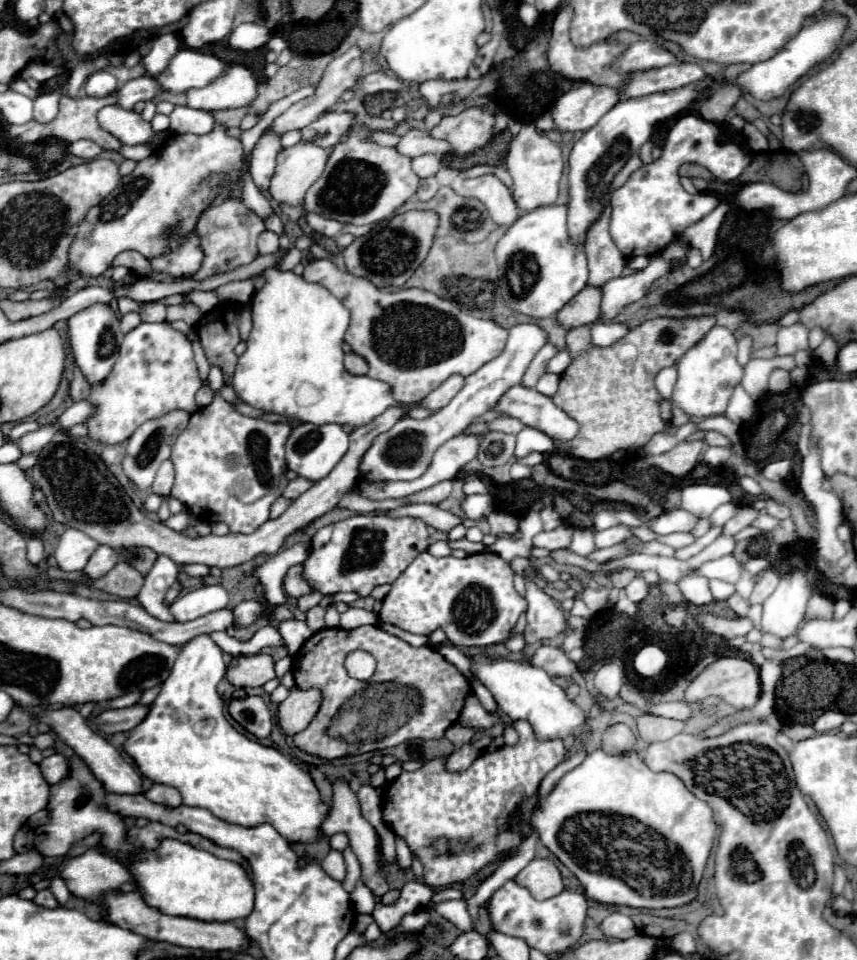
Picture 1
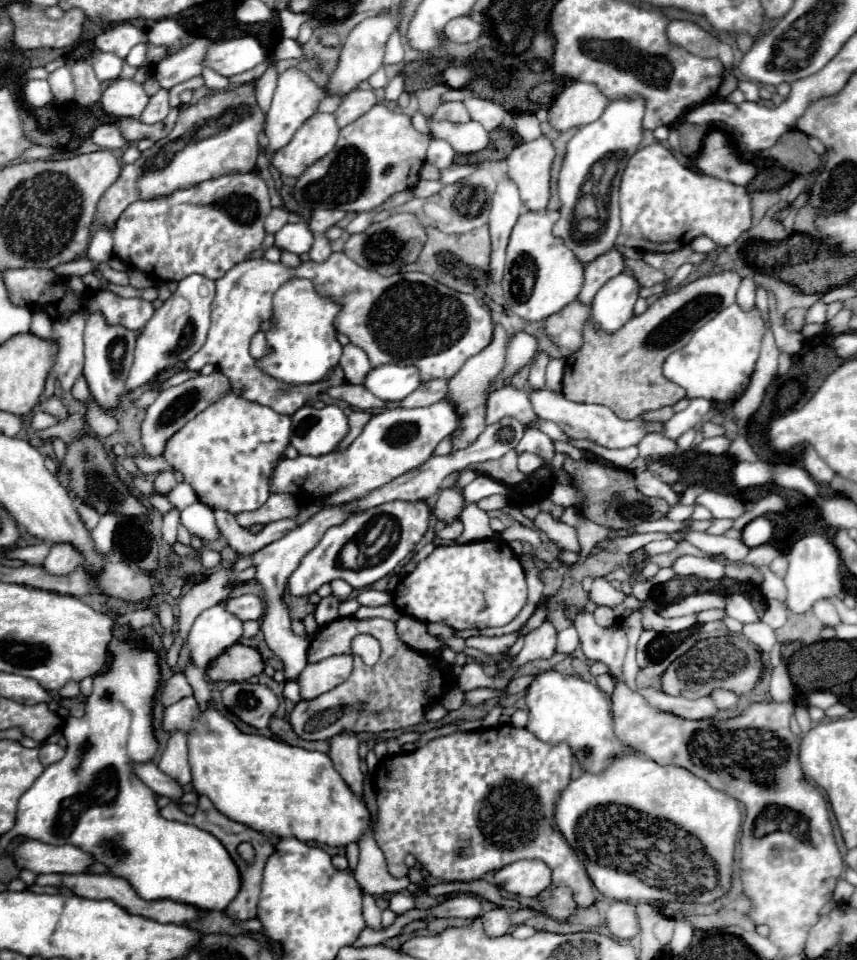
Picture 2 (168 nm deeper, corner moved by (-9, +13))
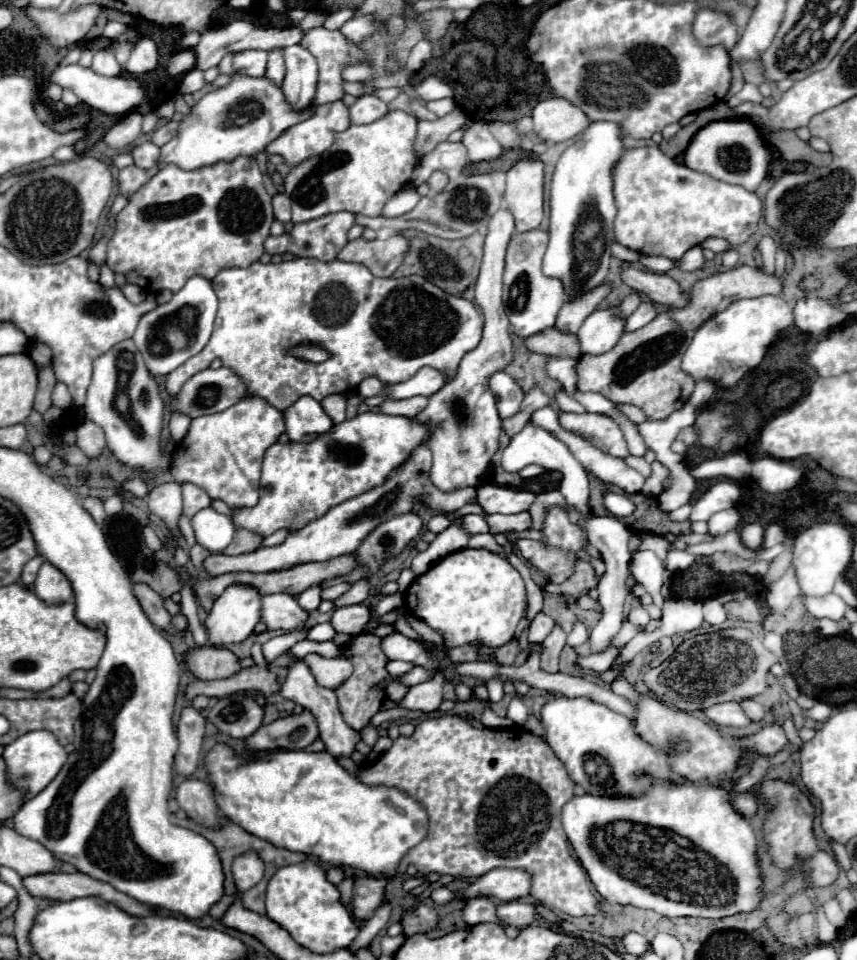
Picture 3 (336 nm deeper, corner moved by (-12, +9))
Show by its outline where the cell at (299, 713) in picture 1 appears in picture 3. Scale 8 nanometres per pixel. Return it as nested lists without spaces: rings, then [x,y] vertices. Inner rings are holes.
[[[307,654],[303,662],[309,666],[317,684],[331,690],[341,686],[353,672],[353,664],[347,658],[323,658],[319,654]]]

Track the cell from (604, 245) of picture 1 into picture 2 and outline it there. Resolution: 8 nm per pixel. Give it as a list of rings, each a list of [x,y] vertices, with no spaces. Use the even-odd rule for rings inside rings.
[[[618,248],[608,250],[606,254],[598,256],[594,262],[590,262],[586,266],[586,274],[584,274],[584,286],[582,292],[578,294],[578,300],[584,304],[590,304],[592,298],[596,296],[596,292],[616,274],[620,274],[624,270],[624,256]]]

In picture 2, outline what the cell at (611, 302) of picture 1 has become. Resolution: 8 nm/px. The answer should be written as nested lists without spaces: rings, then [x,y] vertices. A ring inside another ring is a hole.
[[[618,274],[598,290],[592,302],[590,318],[606,332],[616,332],[634,316],[634,304],[638,300],[640,282],[632,274]]]

